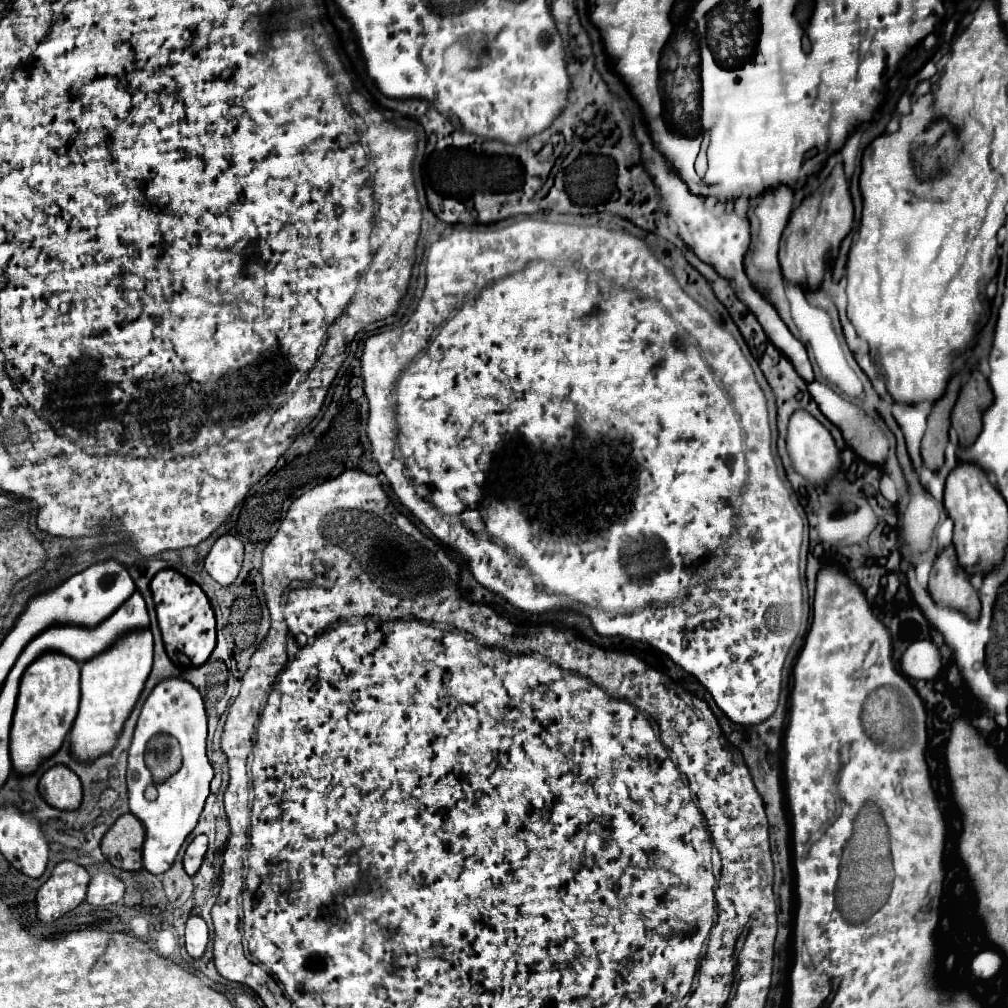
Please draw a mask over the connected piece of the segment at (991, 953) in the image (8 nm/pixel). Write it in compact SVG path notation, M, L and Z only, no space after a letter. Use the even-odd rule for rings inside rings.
M983 950L983 952L979 952L979 954L973 958L973 962L971 962L973 974L975 974L977 978L983 978L983 980L993 978L993 976L1001 970L1001 966L1003 966L1003 958L1001 958L1001 954L995 952L995 950Z

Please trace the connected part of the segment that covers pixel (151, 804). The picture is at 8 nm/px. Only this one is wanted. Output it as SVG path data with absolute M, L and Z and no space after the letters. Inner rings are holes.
M167 678L151 690L151 694L147 696L141 708L131 750L129 750L129 766L127 766L129 808L131 808L131 814L135 814L145 826L147 836L143 844L143 866L151 874L163 874L171 868L185 838L197 826L199 814L209 796L211 780L213 780L213 766L207 758L207 712L205 712L203 696L191 682L183 678ZM155 734L169 734L177 738L177 742L181 744L183 766L171 778L157 784L159 794L155 800L147 800L145 788L153 784L153 778L149 768L143 762L143 752L147 742Z

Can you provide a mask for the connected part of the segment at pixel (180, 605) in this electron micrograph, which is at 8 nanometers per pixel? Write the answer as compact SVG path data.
M171 568L155 574L155 578L151 580L151 592L167 654L173 658L177 666L179 664L187 664L187 668L201 666L215 648L215 614L205 592L193 580Z

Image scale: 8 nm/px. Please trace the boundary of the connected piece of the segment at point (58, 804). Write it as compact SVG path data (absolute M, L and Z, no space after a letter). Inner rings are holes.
M55 764L41 776L39 792L51 806L61 810L79 808L83 796L79 776L63 764Z

